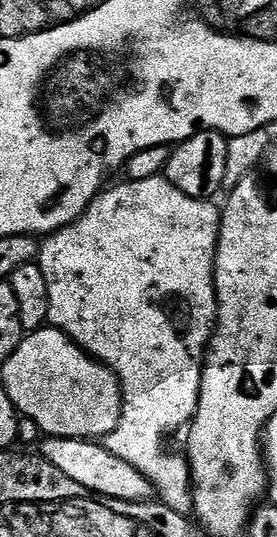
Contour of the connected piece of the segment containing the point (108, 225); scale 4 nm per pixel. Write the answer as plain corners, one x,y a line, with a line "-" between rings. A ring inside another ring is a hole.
166,175
145,178
144,180
128,179
127,184
119,184
116,188
108,187
99,193
88,204
82,216
77,217
69,226
60,232
52,232
42,241
37,257
37,263
43,269
47,285
49,286
49,314
50,327
59,328
71,340
91,353
100,363
107,365
119,378
123,386
123,419
110,432
105,443
107,449
118,457
125,458
137,470
141,470
154,484
157,496
162,503
169,505
175,512
190,517
193,512
195,494
191,479
191,466
186,455
167,452
167,436
174,434
178,428
186,429
195,418
195,411
199,409
199,395
203,386
203,366
211,337
215,330
219,314
219,299
215,293
215,255
219,249
220,209
214,208
211,200
202,200
185,194
169,182

